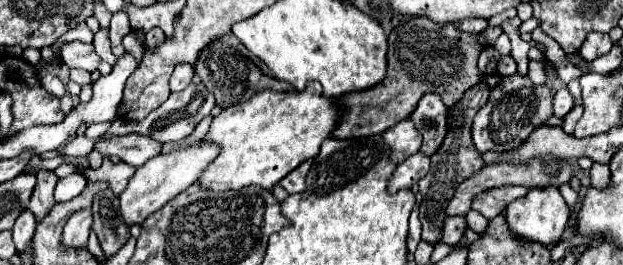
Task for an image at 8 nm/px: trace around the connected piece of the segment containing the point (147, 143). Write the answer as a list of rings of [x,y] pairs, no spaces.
[[[127,134],[127,136],[115,136],[111,140],[101,140],[95,146],[101,154],[109,156],[119,156],[123,162],[139,168],[143,162],[149,158],[161,154],[161,144],[155,142],[153,138],[147,136],[137,136],[137,134]]]

